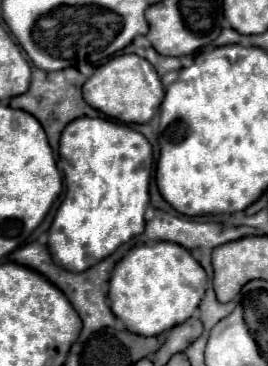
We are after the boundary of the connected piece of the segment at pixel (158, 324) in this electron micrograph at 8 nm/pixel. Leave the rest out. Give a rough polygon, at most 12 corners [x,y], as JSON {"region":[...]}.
{"region":[[174,242],[134,246],[110,278],[124,326],[186,322],[206,272]]}

